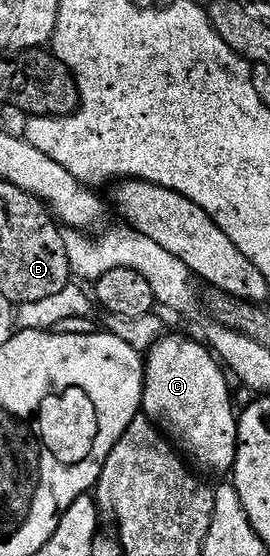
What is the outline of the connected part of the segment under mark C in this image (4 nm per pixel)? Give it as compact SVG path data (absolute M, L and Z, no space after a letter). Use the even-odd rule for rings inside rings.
M168 333L152 346L144 365L142 411L197 472L227 476L236 464L238 411L232 408L232 391L228 388L225 368L200 343Z

